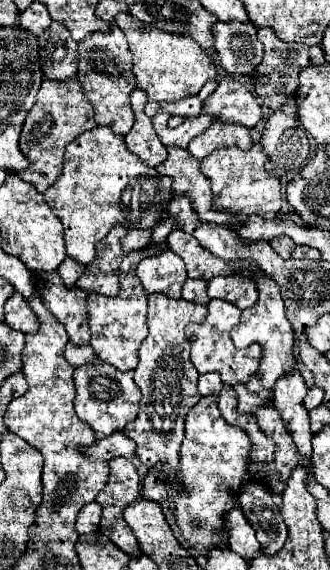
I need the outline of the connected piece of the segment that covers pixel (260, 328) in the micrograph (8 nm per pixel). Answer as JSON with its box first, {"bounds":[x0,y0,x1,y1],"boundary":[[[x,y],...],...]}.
{"bounds":[231,267,295,391],"boundary":[[[241,267],[241,275],[243,277],[249,277],[253,279],[257,291],[259,291],[259,299],[253,307],[247,307],[241,311],[241,319],[235,327],[235,331],[231,331],[231,337],[235,341],[235,335],[237,335],[237,345],[239,347],[247,347],[251,343],[259,343],[261,349],[263,349],[263,355],[261,355],[261,363],[259,363],[259,369],[257,373],[253,373],[253,379],[247,383],[247,389],[249,391],[261,391],[261,389],[273,389],[275,381],[285,373],[285,371],[291,371],[291,367],[295,365],[295,355],[293,355],[293,341],[295,341],[295,335],[293,335],[293,327],[291,323],[285,319],[285,305],[283,305],[283,299],[279,295],[279,287],[277,283],[273,283],[273,279],[269,279],[265,273],[261,273],[259,269],[243,269]]]}

